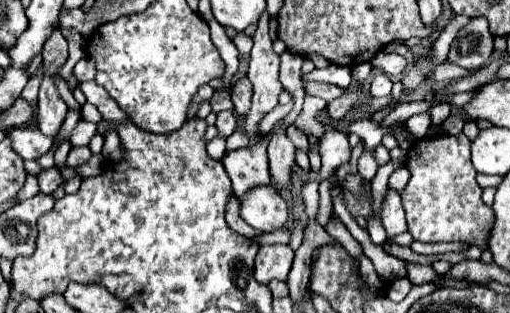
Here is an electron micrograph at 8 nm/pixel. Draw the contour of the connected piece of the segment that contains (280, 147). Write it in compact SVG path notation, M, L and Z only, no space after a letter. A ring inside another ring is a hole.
M286 129L272 135L268 145L268 163L270 163L270 179L284 193L290 187L290 171L294 165L296 147L286 137Z

